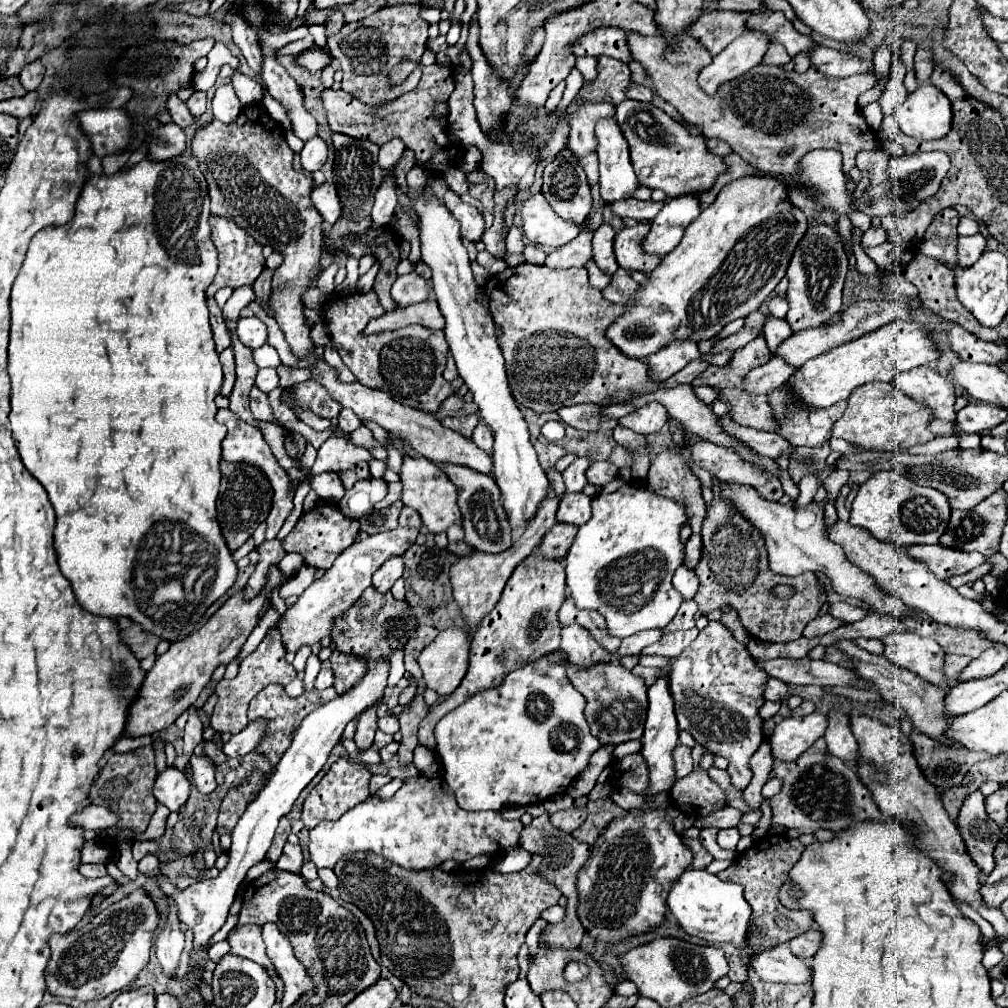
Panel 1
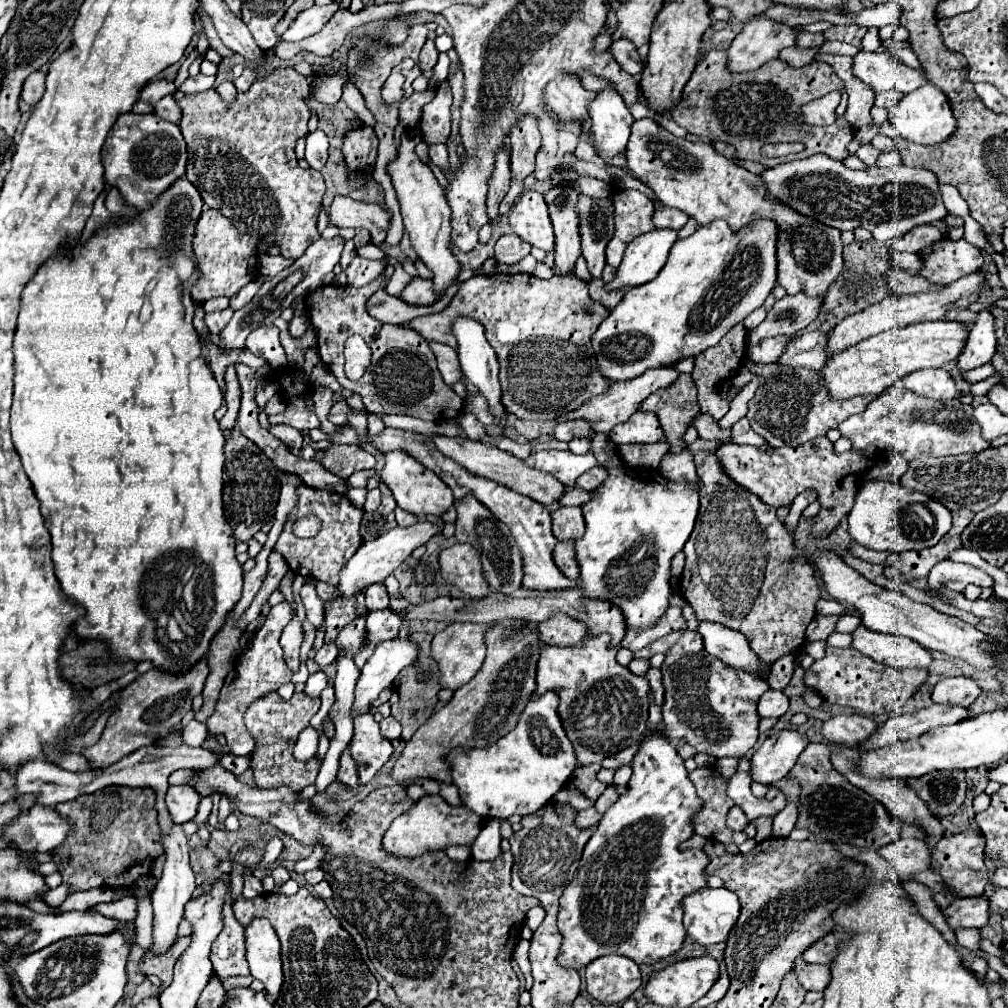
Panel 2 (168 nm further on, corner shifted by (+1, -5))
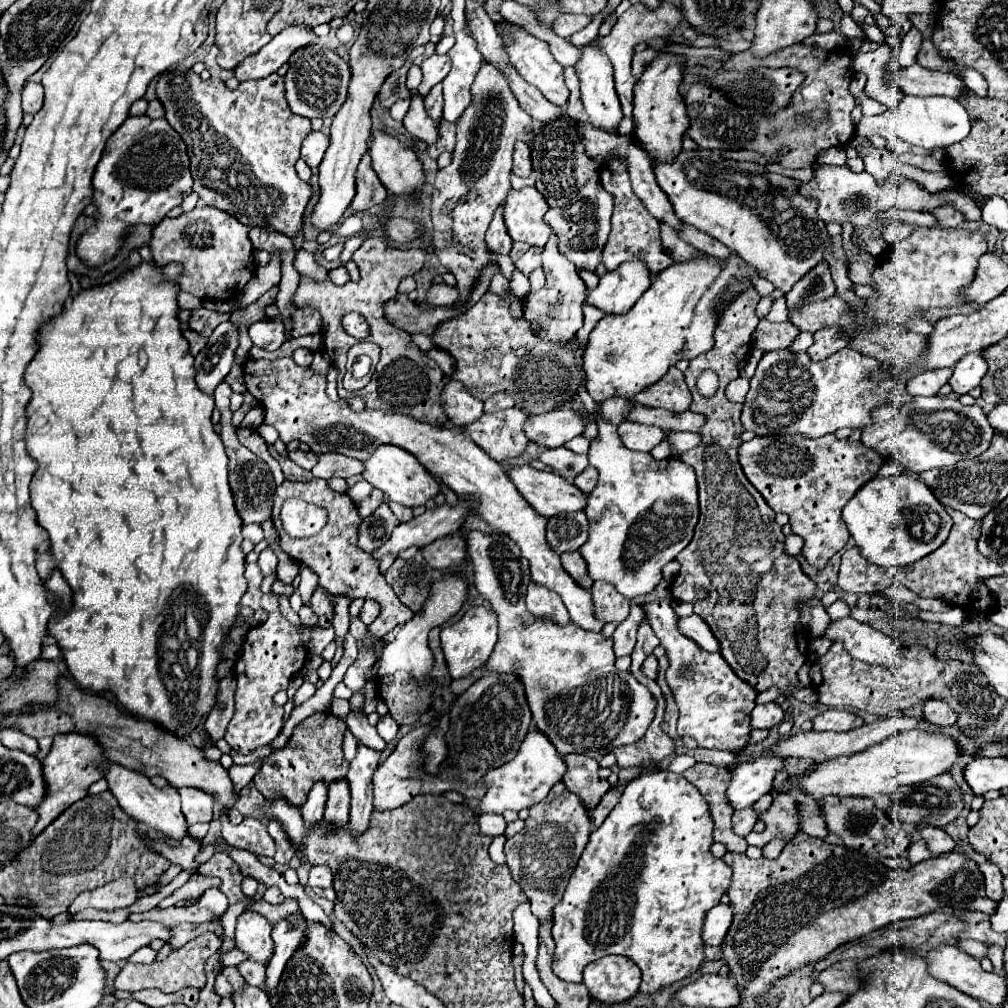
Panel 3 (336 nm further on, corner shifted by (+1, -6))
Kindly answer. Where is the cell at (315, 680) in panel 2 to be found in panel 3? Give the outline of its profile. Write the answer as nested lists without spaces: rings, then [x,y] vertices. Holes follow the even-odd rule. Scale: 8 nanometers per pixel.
[[[303,683],[303,685],[297,689],[295,697],[293,697],[293,705],[295,705],[295,707],[301,705],[301,703],[307,701],[309,697],[313,697],[313,693],[315,693],[315,685],[313,685],[313,683]]]

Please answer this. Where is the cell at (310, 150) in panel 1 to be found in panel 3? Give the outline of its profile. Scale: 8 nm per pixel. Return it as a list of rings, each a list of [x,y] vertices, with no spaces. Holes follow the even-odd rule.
[[[313,131],[313,133],[309,133],[307,139],[303,141],[301,159],[303,159],[311,169],[315,169],[315,167],[321,163],[321,159],[323,159],[327,147],[329,147],[329,137],[323,135],[321,131]]]

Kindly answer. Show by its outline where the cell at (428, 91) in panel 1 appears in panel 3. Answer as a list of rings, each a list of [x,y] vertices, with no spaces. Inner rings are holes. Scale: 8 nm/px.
[[[369,153],[363,155],[359,169],[357,169],[357,195],[351,203],[351,209],[355,213],[359,211],[367,211],[373,205],[379,205],[387,199],[387,189],[379,183],[379,177],[375,175],[375,171],[371,169],[371,157]]]

